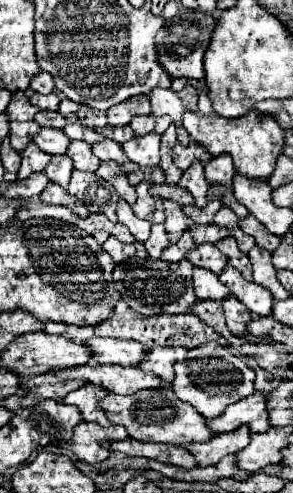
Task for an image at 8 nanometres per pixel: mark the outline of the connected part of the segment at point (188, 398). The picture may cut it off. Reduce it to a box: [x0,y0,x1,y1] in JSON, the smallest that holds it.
[171,355,255,417]

